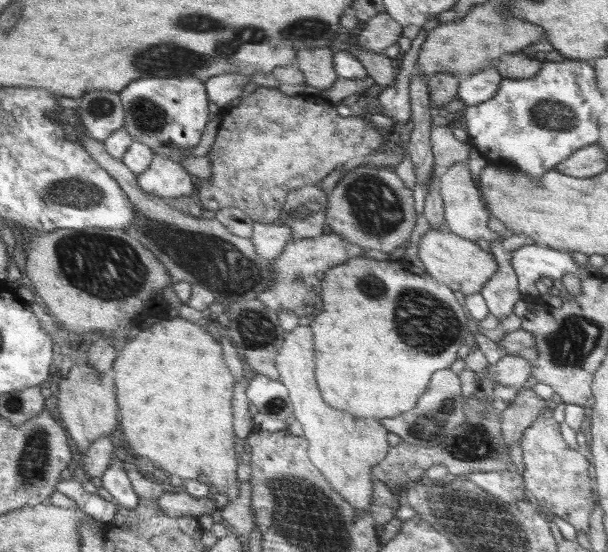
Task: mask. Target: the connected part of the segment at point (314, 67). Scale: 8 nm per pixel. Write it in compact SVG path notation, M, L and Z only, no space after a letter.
M331 48L303 49L298 53L295 66L304 74L306 85L325 90L338 81L334 55Z

